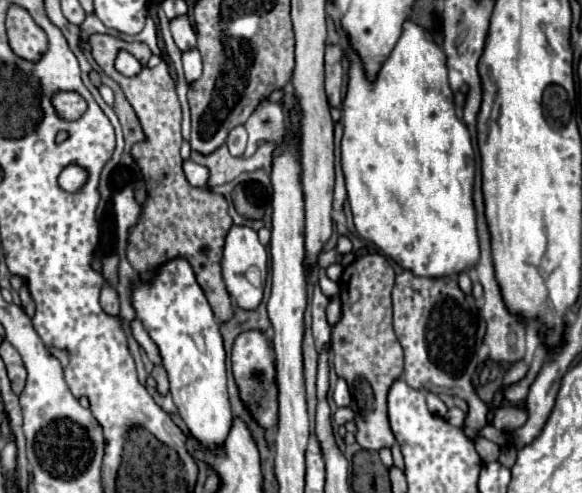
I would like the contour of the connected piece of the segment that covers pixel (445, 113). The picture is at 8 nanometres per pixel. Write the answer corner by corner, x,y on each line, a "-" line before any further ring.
407,19
397,45
373,81
365,75
363,59
353,45
347,49
347,61
341,167
357,233
419,277
445,277
467,271
479,259
473,207
475,153
469,129
457,119
453,109
453,91
447,81
443,49
433,43
421,25

